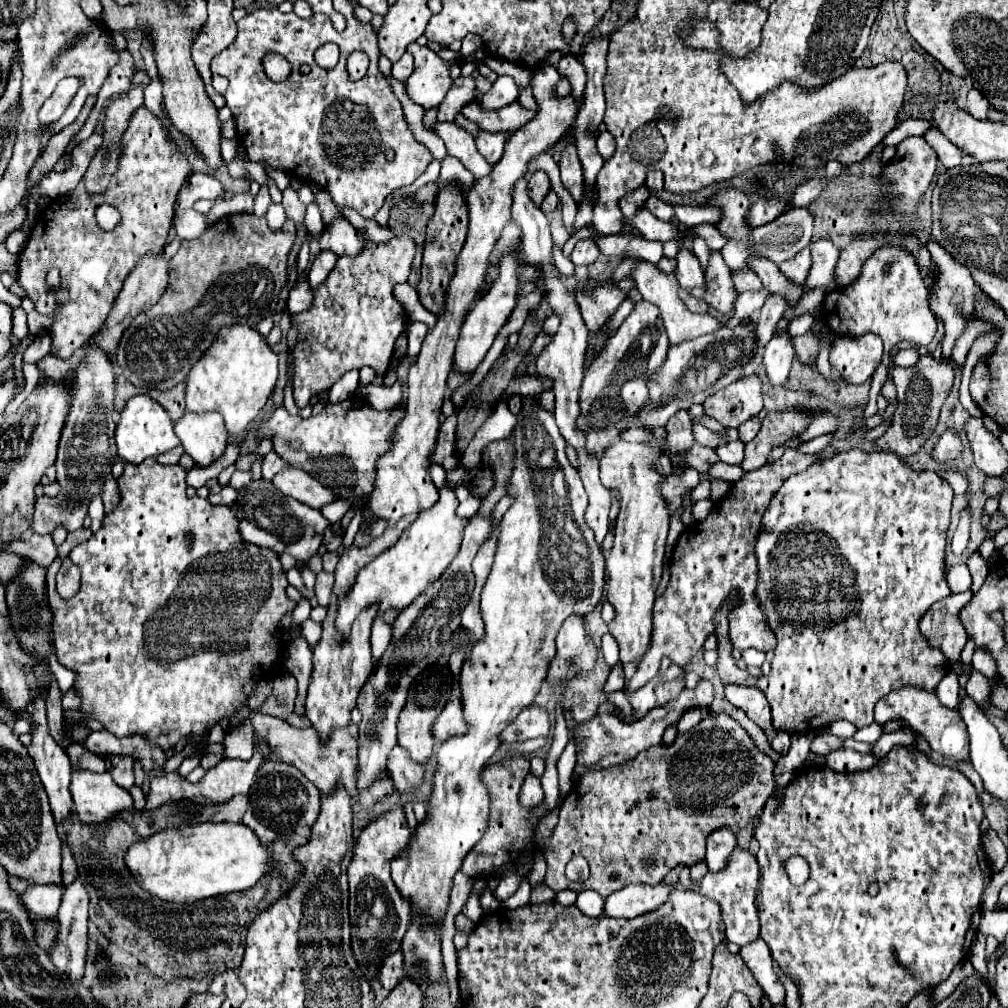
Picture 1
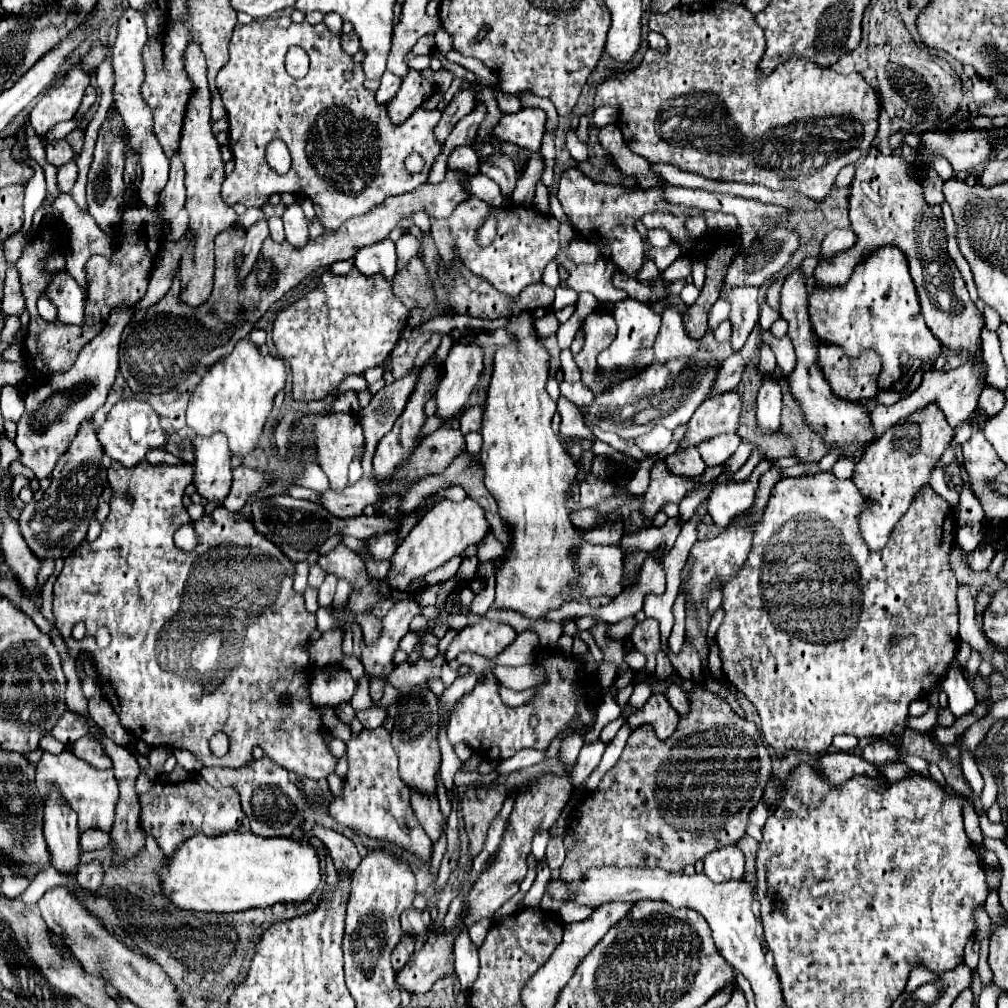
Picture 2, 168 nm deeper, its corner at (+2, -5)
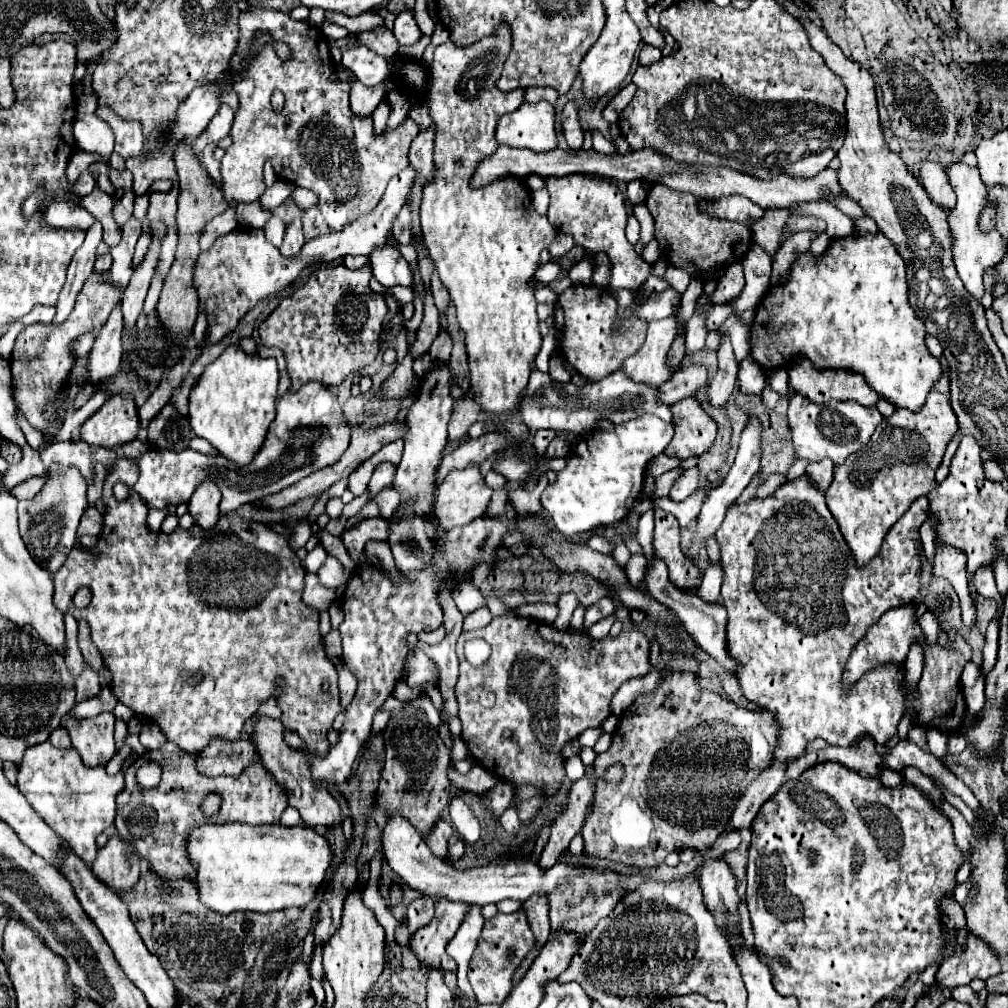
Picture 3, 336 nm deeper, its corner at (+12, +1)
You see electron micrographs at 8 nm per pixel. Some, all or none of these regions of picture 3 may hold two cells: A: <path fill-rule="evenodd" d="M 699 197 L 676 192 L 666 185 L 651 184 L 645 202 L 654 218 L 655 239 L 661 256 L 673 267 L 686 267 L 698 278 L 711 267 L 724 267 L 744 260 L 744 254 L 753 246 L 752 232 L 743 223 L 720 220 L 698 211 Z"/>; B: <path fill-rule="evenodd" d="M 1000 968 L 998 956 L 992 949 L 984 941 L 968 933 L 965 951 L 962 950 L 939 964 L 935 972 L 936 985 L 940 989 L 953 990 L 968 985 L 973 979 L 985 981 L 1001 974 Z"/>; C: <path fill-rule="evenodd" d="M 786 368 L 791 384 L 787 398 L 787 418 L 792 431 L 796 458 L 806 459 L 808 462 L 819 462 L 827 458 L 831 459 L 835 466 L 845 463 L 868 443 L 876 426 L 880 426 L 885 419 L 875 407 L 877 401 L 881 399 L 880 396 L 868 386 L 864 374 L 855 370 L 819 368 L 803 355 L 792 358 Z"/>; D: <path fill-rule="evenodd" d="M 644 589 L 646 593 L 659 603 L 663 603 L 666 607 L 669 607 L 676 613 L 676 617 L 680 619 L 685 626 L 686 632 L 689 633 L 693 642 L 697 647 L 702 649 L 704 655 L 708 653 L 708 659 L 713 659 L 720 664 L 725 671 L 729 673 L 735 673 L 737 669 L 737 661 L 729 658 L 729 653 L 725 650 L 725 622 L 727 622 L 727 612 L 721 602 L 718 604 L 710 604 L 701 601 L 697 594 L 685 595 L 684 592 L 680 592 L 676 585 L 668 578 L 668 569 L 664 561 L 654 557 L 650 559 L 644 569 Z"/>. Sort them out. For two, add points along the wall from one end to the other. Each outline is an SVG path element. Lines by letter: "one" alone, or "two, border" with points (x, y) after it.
A: one
B: one
C: two, border (791, 391), (800, 392), (818, 403), (851, 399), (874, 406)
D: one

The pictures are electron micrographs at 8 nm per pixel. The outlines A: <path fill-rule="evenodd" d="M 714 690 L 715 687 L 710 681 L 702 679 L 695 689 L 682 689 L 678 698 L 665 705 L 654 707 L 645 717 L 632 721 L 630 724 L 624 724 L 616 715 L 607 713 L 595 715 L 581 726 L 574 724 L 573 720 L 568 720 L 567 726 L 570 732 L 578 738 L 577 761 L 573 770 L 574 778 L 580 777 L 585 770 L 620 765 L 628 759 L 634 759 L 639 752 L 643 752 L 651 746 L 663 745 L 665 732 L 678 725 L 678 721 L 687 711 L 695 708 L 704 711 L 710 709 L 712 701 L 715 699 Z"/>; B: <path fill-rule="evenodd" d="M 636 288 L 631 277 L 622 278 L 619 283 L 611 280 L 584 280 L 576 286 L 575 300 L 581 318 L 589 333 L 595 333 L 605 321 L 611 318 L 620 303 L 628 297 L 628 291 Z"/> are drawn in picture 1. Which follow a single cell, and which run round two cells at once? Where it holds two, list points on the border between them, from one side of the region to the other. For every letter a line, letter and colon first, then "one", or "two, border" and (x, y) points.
A: one
B: one

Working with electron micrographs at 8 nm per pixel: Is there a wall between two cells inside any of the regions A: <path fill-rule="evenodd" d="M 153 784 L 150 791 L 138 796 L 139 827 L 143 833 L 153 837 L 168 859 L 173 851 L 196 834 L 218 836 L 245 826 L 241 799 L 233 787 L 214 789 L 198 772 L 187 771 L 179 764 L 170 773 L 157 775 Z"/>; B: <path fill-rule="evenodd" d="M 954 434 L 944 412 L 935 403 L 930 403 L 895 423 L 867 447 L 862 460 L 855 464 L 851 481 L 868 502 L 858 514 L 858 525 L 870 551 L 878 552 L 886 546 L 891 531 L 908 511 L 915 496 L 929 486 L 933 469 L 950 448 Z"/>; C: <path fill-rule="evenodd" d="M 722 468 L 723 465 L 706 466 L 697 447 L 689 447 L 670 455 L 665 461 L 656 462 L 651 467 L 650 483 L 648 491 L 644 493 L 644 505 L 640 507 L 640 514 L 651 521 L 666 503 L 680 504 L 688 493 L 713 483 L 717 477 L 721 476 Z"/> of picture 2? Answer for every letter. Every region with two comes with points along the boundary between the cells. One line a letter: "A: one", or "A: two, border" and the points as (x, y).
A: one
B: one
C: two, border (665, 461), (666, 467), (671, 472), (685, 476), (699, 475), (706, 466)

